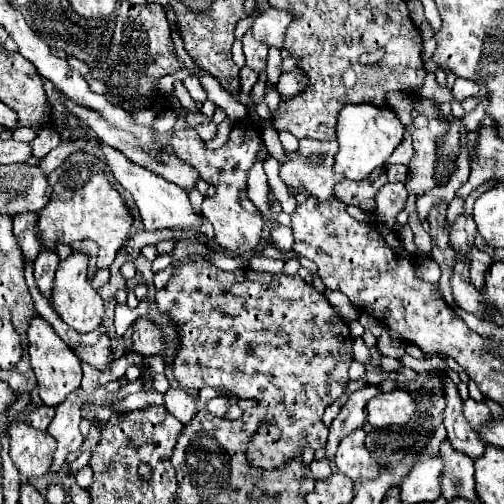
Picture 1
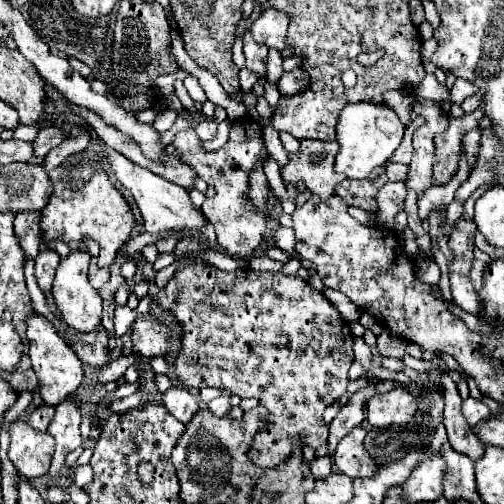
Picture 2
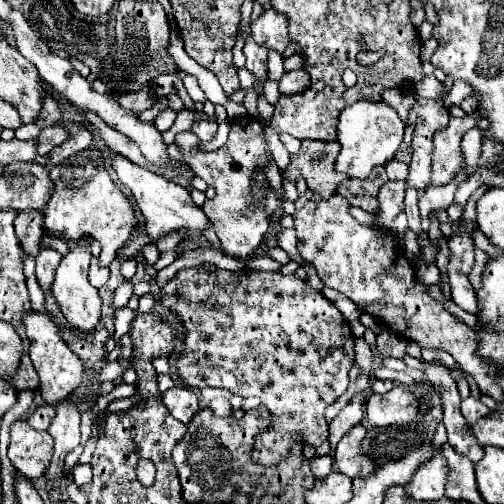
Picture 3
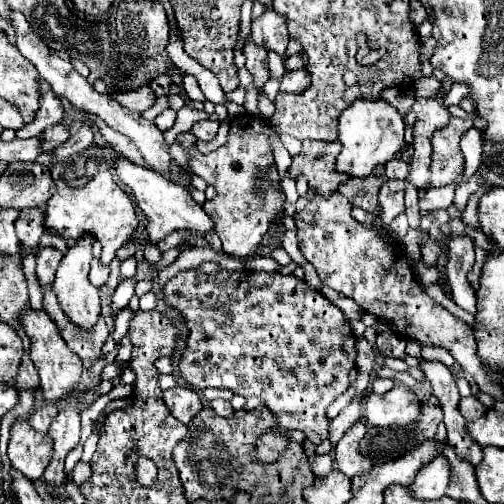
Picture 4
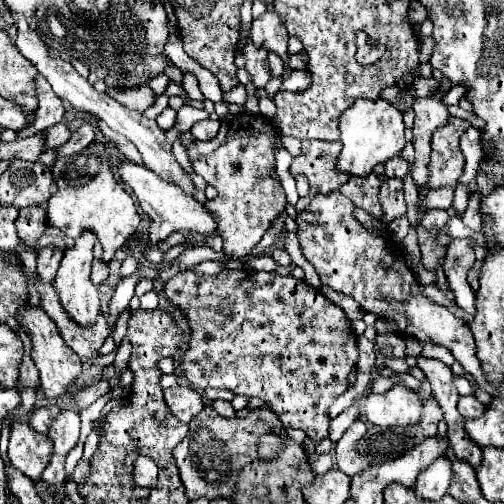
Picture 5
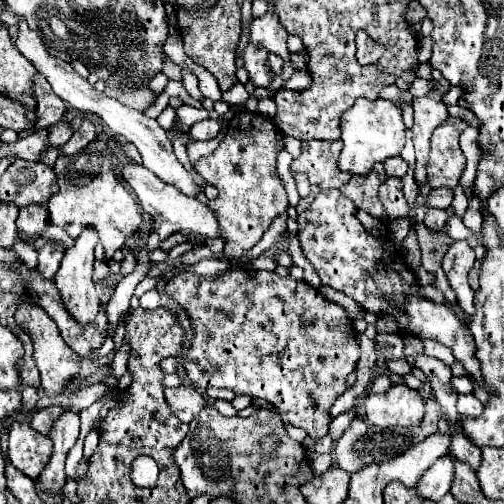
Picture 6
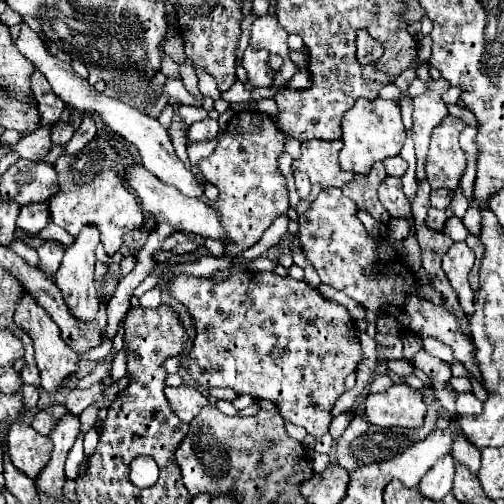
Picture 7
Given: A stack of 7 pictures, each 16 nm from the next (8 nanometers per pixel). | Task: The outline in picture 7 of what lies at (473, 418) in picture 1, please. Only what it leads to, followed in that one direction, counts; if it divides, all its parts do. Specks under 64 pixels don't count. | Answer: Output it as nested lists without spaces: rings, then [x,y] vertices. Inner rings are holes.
[[[456,394],[456,410],[460,416],[476,416],[482,412],[482,402],[472,394]]]

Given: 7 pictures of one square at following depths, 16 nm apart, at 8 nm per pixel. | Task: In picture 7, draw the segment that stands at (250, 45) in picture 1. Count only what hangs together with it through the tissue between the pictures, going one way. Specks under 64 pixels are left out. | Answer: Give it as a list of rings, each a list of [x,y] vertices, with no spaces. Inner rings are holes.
[[[248,46],[242,58],[244,58],[242,66],[248,72],[248,82],[254,88],[268,88],[274,78],[274,70],[268,64],[268,52],[260,52],[260,50]]]

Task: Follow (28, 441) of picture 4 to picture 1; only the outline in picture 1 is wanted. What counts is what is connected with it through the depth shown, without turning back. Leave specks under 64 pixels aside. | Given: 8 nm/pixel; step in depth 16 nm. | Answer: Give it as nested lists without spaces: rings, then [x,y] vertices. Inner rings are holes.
[[[24,422],[10,424],[10,458],[24,476],[44,476],[50,472],[56,442],[44,432]]]

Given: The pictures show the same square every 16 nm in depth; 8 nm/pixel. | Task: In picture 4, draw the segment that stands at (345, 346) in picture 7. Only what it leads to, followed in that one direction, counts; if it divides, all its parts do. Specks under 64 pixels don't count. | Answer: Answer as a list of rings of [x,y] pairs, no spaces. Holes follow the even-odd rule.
[[[194,268],[182,270],[162,288],[162,294],[166,306],[178,310],[188,326],[186,350],[178,360],[180,376],[196,390],[212,386],[230,388],[240,396],[258,396],[262,404],[274,414],[274,430],[264,432],[256,440],[254,458],[258,462],[274,464],[286,452],[292,430],[304,432],[306,440],[314,446],[328,438],[328,420],[324,416],[326,408],[346,392],[350,384],[348,372],[356,362],[356,338],[352,334],[350,322],[330,300],[326,300],[318,290],[310,288],[296,276],[254,270],[220,270],[216,274],[204,274]]]

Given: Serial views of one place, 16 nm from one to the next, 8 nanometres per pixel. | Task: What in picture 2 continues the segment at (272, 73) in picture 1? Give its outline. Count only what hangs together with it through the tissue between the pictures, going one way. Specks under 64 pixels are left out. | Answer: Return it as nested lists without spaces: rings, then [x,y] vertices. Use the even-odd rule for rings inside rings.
[[[270,48],[268,51],[266,74],[270,82],[278,82],[282,76],[282,56],[276,48]]]

